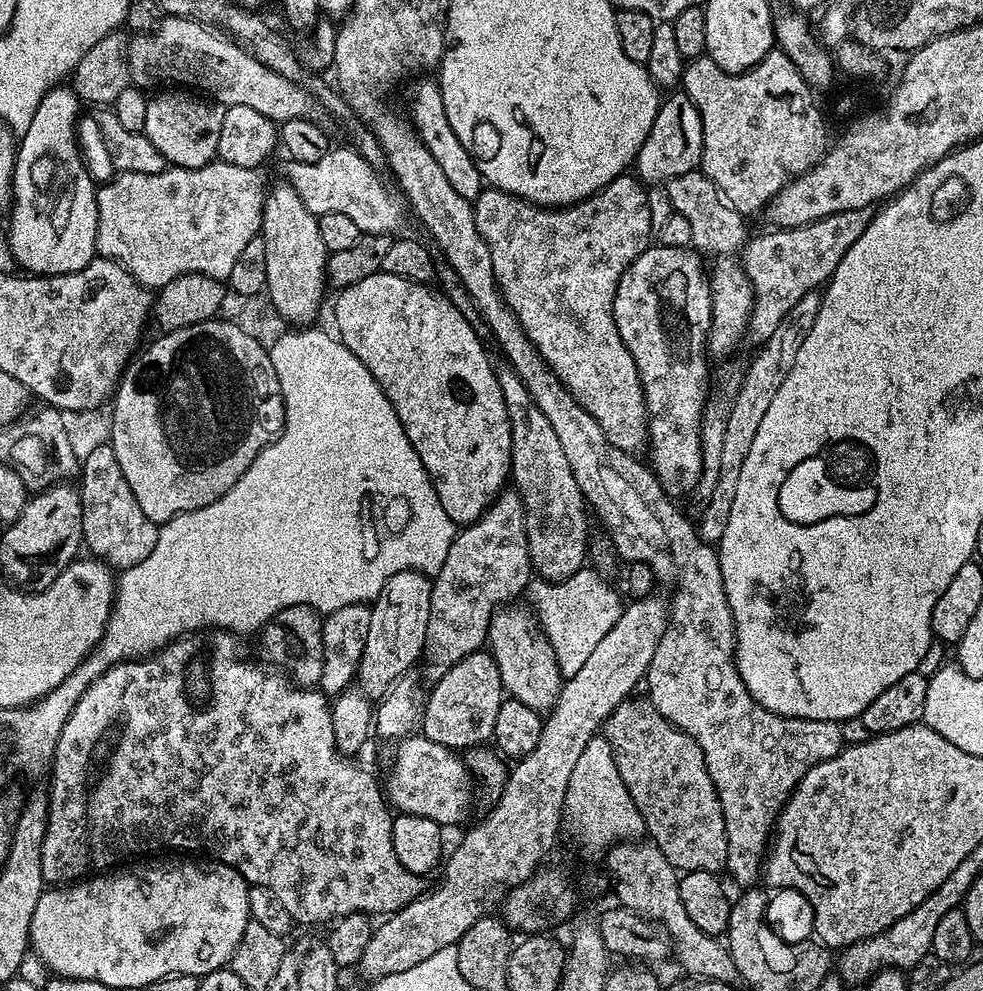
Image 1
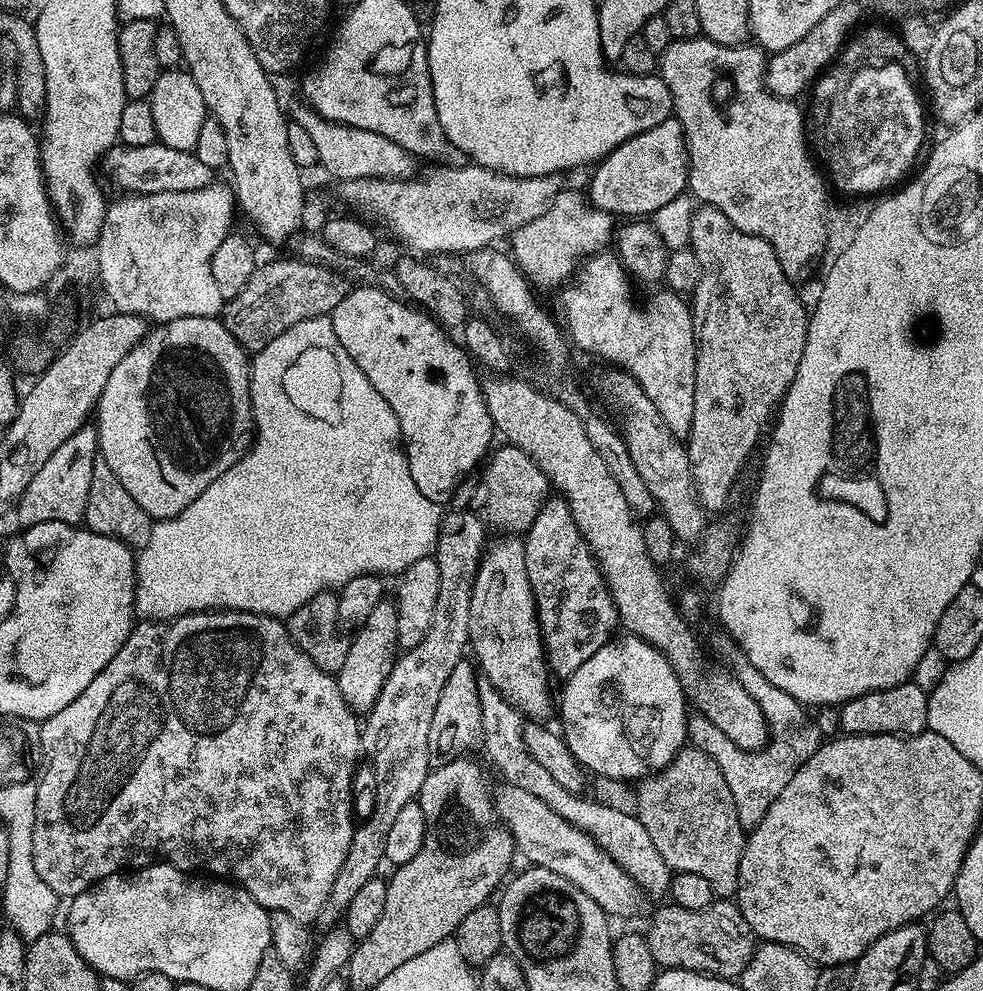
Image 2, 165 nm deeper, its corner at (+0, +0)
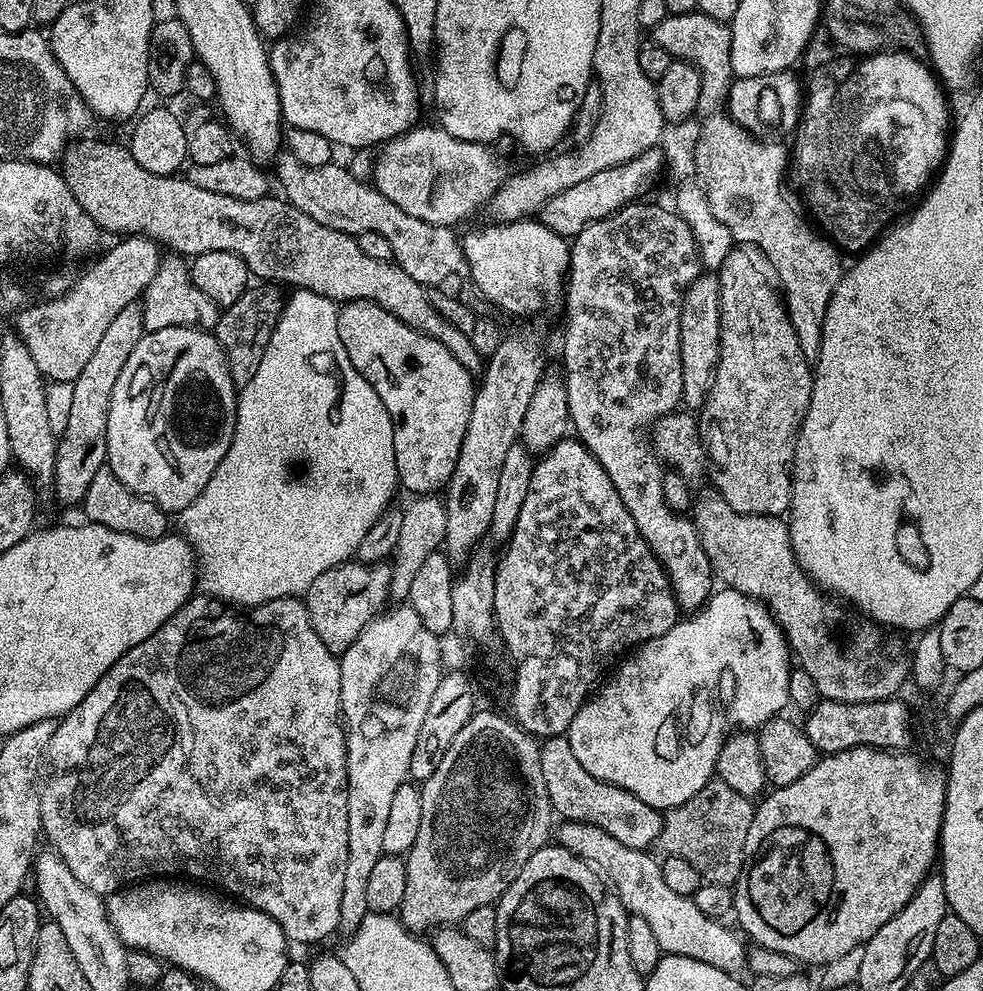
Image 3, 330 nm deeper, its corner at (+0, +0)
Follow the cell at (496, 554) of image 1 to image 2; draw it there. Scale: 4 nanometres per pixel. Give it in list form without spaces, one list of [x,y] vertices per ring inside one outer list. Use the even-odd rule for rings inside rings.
[[[497,447],[491,453],[490,459],[487,461],[488,469],[486,469],[487,464],[483,469],[483,472],[485,471],[484,488],[488,491],[486,520],[489,525],[504,524],[505,533],[524,534],[534,522],[534,518],[538,518],[540,508],[549,495],[550,485],[546,474],[542,474],[542,470],[534,462],[534,458],[530,458],[517,448],[503,447],[500,449]]]

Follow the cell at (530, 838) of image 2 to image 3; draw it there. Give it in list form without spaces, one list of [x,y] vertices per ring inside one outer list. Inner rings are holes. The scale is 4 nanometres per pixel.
[[[563,821],[561,825],[561,828],[559,825],[556,832],[556,838],[559,838],[557,840],[559,845],[571,850],[572,853],[578,857],[582,857],[588,863],[593,864],[603,874],[603,877],[612,885],[613,891],[619,898],[620,904],[623,905],[625,911],[633,916],[644,918],[649,923],[652,933],[656,935],[661,953],[670,956],[694,958],[698,962],[706,962],[718,970],[733,974],[739,973],[738,970],[740,967],[741,969],[745,967],[746,947],[744,948],[745,941],[742,939],[741,933],[736,930],[731,932],[726,926],[727,923],[702,914],[702,910],[698,910],[698,906],[692,900],[691,896],[674,894],[674,890],[669,890],[666,886],[666,881],[662,878],[660,860],[653,859],[649,851],[625,846],[618,839],[611,837],[606,831],[593,824]]]

